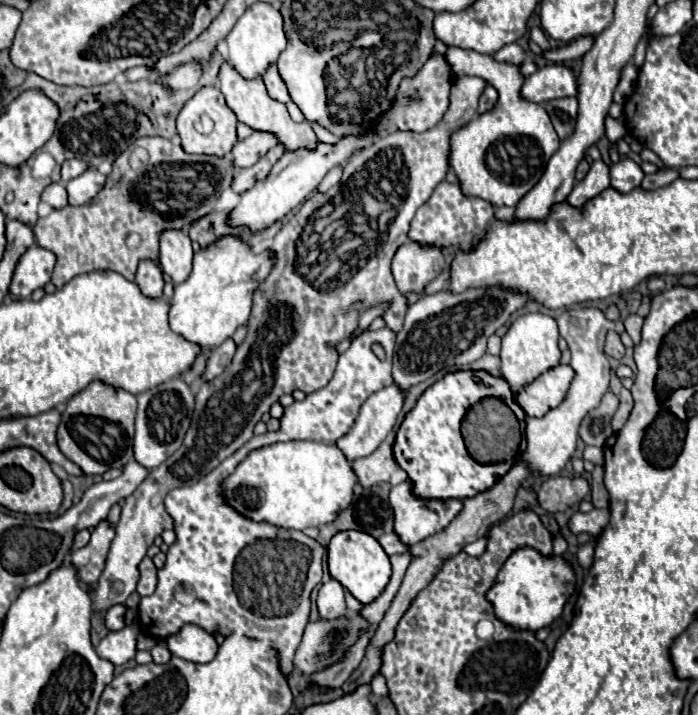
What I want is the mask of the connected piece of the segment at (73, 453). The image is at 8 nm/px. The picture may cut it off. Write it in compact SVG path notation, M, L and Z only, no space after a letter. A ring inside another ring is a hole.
M92 381L84 391L76 393L66 403L58 427L58 447L86 475L102 475L112 467L124 467L134 459L134 413L136 397L132 393L102 381Z

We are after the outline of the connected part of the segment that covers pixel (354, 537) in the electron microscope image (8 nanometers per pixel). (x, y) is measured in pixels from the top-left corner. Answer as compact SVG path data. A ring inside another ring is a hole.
M340 531L328 545L328 571L362 605L372 603L390 581L390 561L376 539L362 531Z

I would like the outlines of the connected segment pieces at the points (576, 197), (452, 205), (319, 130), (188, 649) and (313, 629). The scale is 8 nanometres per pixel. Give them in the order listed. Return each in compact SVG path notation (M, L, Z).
M602 159L594 161L586 177L574 185L572 193L568 195L568 203L574 207L580 207L584 201L596 197L608 185L610 185L610 167Z
M442 181L436 191L432 193L432 197L416 211L416 217L412 219L410 225L410 233L408 237L412 241L420 241L420 243L432 243L436 247L442 245L470 245L472 239L482 233L488 223L494 219L494 207L478 197L466 197L460 191L458 183L446 183Z
M312 122L311 126L312 126L317 138L320 141L322 141L324 143L332 144L332 145L334 143L338 142L338 138L335 135L333 135L331 132L329 132L327 129L325 129L318 123Z
M184 625L176 635L166 639L172 655L194 663L208 663L214 659L218 643L216 639L198 625Z
M346 615L338 621L318 621L308 623L302 643L294 657L294 667L306 675L334 663L356 639L356 635L366 627L360 615Z

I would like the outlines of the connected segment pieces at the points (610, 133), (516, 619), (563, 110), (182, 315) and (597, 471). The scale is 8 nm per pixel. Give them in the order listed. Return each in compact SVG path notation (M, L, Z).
M606 115L606 137L608 137L608 141L618 141L618 139L622 139L622 135L626 133L626 127L622 125L622 123L618 123L614 117L610 117L610 115Z
M518 547L506 559L496 581L486 593L494 615L514 631L538 631L550 627L560 615L566 601L576 591L574 567L560 555L542 555L534 547Z
M564 97L564 99L554 99L544 103L552 125L558 133L558 137L564 141L574 135L576 129L576 119L578 119L578 99L576 97Z
M224 235L194 253L192 273L184 283L174 287L170 307L170 329L192 343L198 343L204 349L196 359L194 367L182 375L186 383L192 383L196 377L202 377L208 351L212 347L218 347L224 339L232 337L232 333L248 321L252 309L252 295L258 285L270 275L274 263L276 255L270 249L254 253L246 241L234 235Z
M600 465L594 467L592 471L592 503L594 507L608 507L608 491L604 487L604 469Z

